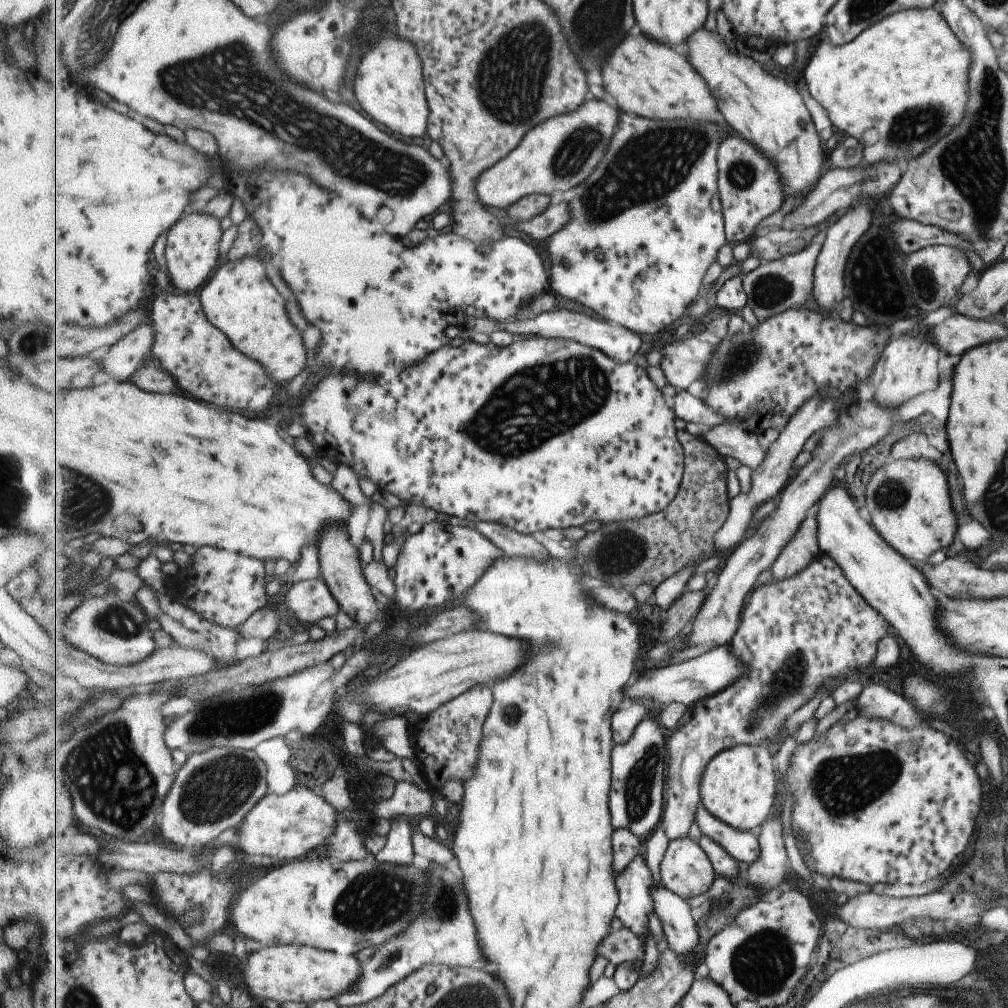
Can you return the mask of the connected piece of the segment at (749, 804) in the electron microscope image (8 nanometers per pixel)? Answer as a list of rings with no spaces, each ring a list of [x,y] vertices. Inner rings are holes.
[[[739,745],[720,752],[708,764],[701,781],[702,804],[723,822],[742,831],[757,830],[770,816],[777,798],[777,775],[771,750],[763,745]]]

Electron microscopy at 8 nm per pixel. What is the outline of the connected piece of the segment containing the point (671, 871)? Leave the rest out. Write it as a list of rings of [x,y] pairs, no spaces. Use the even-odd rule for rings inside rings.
[[[687,836],[669,842],[659,867],[662,884],[688,901],[705,894],[718,877],[703,847]]]

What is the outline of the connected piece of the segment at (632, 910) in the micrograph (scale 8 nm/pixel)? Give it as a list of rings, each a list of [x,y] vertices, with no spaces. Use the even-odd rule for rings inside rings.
[[[644,849],[619,874],[617,888],[620,892],[617,916],[623,926],[644,939],[649,914],[654,912],[653,874],[645,862]]]

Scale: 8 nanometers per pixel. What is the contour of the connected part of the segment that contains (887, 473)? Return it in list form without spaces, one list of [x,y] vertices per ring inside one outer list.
[[[895,459],[875,469],[864,490],[864,512],[876,533],[902,557],[925,560],[935,550],[946,550],[955,537],[957,504],[951,499],[947,480],[932,460]]]

